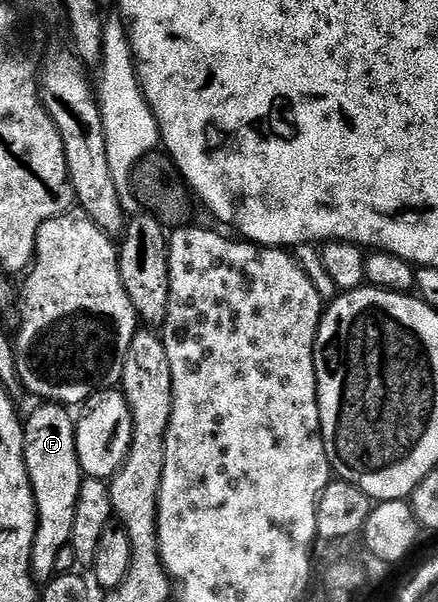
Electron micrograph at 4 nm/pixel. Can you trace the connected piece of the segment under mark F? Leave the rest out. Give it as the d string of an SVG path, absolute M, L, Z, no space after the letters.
M41 404L28 415L24 423L25 467L29 473L29 483L33 485L33 495L37 501L37 535L33 545L33 576L37 580L54 577L58 569L60 549L70 545L75 524L75 508L79 504L82 472L77 455L77 427L74 419L69 419L70 411L60 404Z

